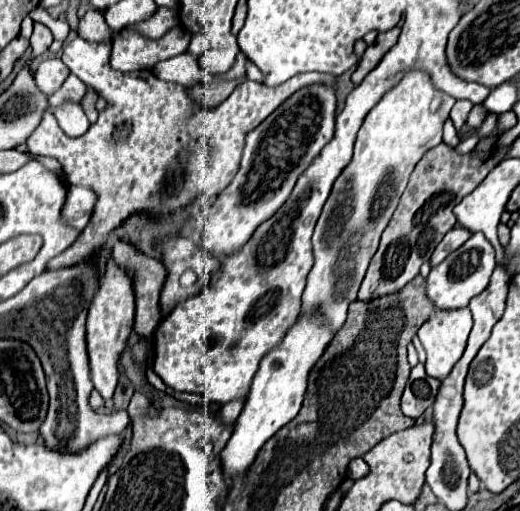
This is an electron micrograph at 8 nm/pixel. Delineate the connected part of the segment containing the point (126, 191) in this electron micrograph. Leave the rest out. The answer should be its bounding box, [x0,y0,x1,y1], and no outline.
[27,37,335,271]

